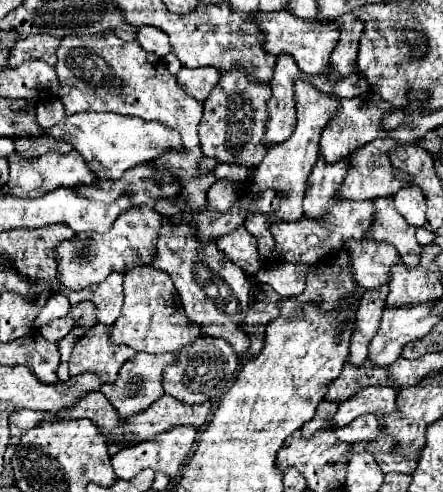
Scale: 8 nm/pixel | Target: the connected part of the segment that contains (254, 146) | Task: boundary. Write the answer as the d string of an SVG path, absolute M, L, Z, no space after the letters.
M234 70L222 72L218 88L212 90L208 100L204 102L204 116L198 126L202 152L208 158L214 158L218 164L244 164L248 168L256 168L260 160L264 160L264 132L268 122L268 84L260 84L250 76Z

